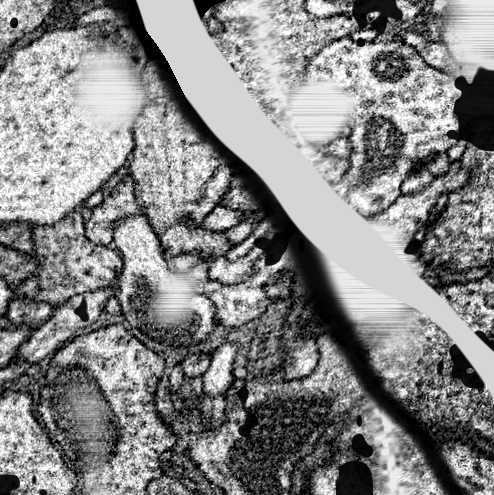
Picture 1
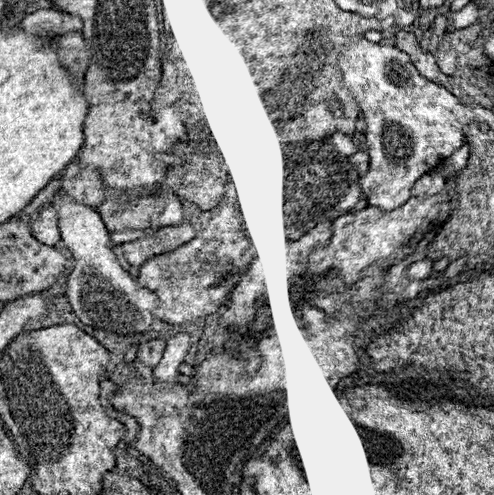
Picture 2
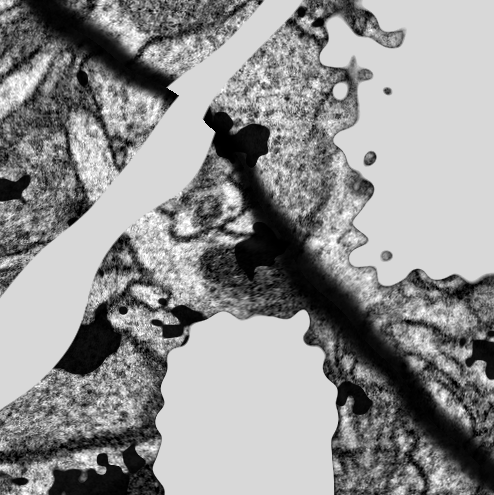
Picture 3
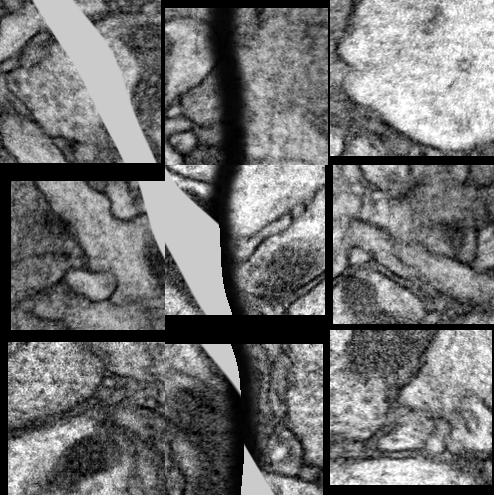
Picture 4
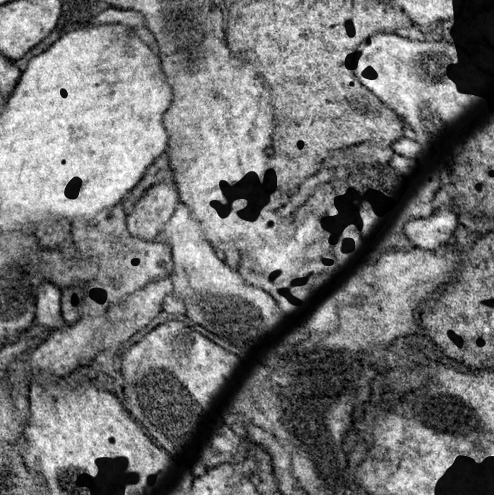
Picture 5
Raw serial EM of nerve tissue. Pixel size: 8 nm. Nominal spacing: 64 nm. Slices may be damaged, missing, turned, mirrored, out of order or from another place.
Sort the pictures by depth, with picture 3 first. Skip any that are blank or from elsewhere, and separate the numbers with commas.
3, 4, 5, 1, 2

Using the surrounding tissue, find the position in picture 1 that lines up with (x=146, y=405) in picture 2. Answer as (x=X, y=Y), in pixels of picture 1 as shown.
(x=194, y=410)

